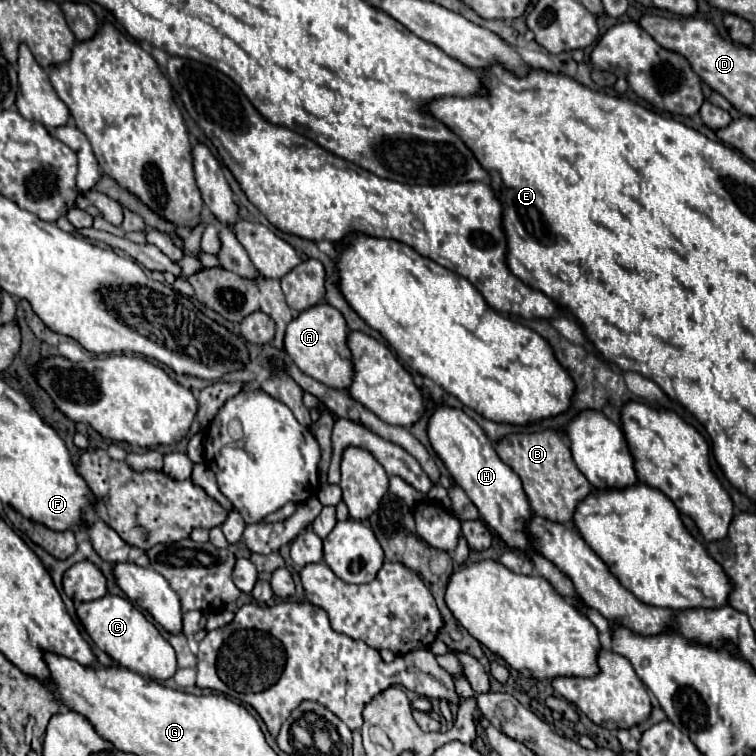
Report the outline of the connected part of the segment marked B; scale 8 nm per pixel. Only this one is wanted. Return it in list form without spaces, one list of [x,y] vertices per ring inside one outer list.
[[[554,430],[534,434],[510,434],[496,444],[496,452],[504,464],[508,464],[522,480],[524,492],[536,516],[558,524],[572,524],[578,504],[594,494],[594,486],[578,470],[572,460],[570,448]]]

